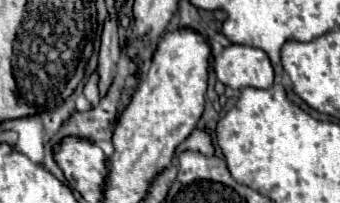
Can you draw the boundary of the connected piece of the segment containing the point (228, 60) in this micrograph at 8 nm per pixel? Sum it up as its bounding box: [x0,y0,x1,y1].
[214,45,274,89]

